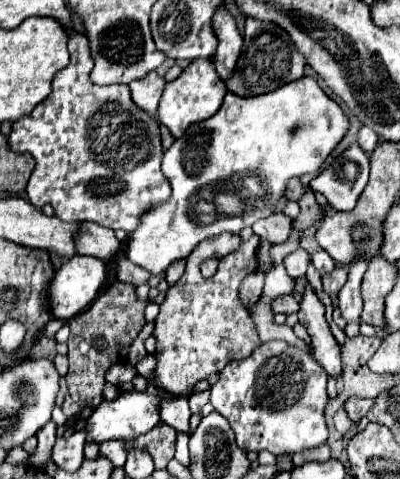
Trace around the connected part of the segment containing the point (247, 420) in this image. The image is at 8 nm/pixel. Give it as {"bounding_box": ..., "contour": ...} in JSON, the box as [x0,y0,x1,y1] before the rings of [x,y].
{"bounding_box":[210,340,328,456],"contour":[[[282,340],[266,342],[250,358],[230,362],[220,372],[220,380],[210,388],[210,402],[216,412],[228,418],[232,430],[236,432],[238,446],[246,452],[268,450],[276,456],[296,454],[308,448],[318,448],[328,438],[324,418],[324,406],[328,402],[326,372],[306,350],[292,348]]]}

